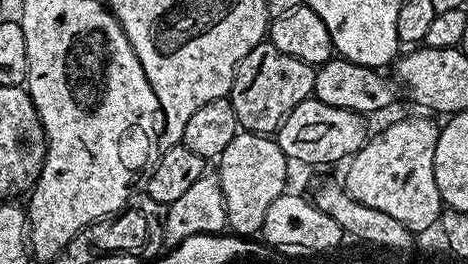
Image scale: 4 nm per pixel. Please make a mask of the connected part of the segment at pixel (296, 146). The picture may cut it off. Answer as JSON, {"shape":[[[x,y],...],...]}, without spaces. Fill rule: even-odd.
{"shape":[[[312,96],[297,104],[297,108],[285,116],[277,131],[277,141],[281,152],[285,152],[292,163],[304,162],[307,166],[331,166],[334,162],[343,164],[367,143],[367,122],[364,115],[349,108],[333,108],[333,104],[325,104]]]}

